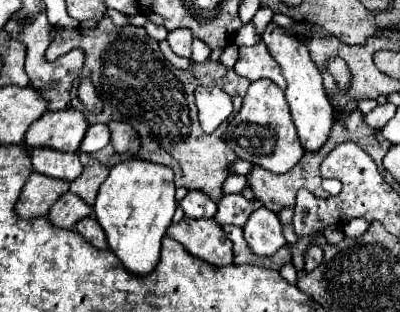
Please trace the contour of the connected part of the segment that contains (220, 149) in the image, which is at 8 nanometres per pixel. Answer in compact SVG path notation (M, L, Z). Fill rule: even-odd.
M103 17L97 29L83 29L83 27L57 29L55 39L47 47L45 59L55 61L57 57L65 55L69 49L81 49L85 53L85 67L81 73L83 73L83 77L91 77L93 85L97 87L99 97L103 99L103 113L99 113L99 115L89 113L89 115L85 115L87 121L89 123L105 123L105 119L127 121L131 127L135 127L135 131L139 133L139 139L141 139L141 151L137 155L133 155L135 159L169 165L169 155L171 155L179 163L179 169L175 171L175 185L177 187L199 189L199 191L205 191L211 199L219 201L221 199L221 185L229 175L227 165L235 159L235 153L227 147L227 143L223 139L215 139L215 133L211 133L211 135L203 133L199 119L197 119L197 107L195 107L193 91L201 83L217 85L227 95L231 95L233 105L241 105L243 95L245 95L251 81L235 75L233 69L225 69L221 65L221 61L211 61L211 59L207 59L203 63L191 63L191 67L187 71L177 69L161 55L157 41L151 39L143 27L129 27L129 25L119 27L109 17Z

